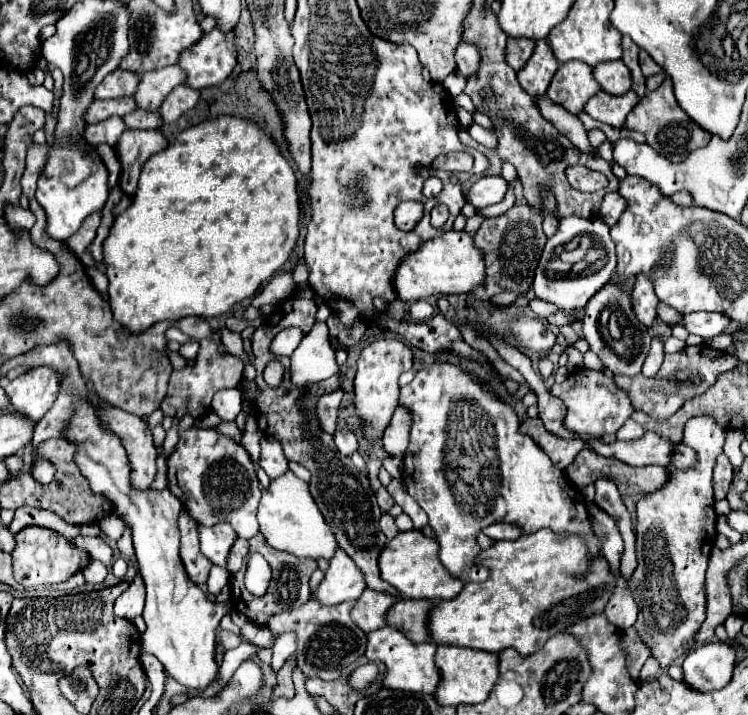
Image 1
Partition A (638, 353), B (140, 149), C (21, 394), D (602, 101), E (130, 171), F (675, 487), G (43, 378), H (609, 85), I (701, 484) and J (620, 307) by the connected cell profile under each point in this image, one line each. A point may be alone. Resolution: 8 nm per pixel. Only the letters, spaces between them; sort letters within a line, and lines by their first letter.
A J
B E
C G
D
F I
H

